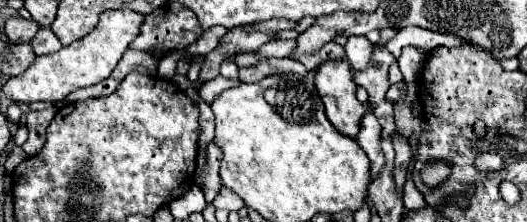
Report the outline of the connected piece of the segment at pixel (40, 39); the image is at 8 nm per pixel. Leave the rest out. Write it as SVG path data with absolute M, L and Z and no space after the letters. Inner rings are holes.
M39 29L37 31L37 35L29 41L29 45L33 47L33 53L37 55L37 57L41 57L41 55L49 55L49 53L57 53L59 49L61 49L61 43L59 43L59 39L53 35L53 31L49 31L49 29Z

